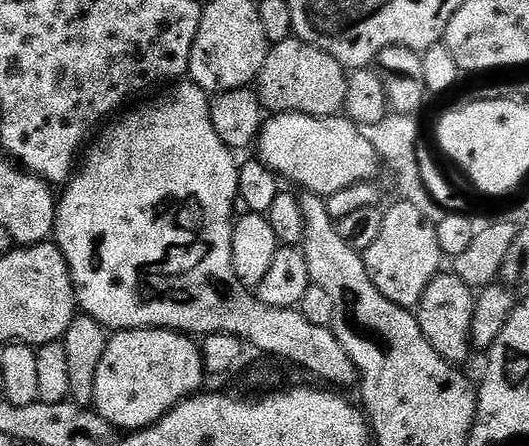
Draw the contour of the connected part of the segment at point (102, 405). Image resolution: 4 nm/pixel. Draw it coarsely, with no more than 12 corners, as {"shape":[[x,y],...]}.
{"shape":[[169,328],[106,341],[93,407],[149,428],[203,391],[202,349]]}

